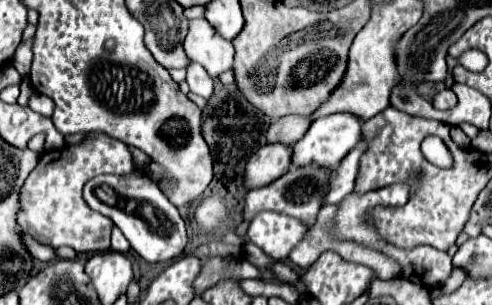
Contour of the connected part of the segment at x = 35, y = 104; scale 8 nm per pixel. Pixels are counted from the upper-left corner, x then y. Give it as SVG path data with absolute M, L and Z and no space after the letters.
M32 93L30 95L30 109L44 115L44 117L52 117L52 111L54 111L54 103L46 97L46 95L38 95L38 93Z

